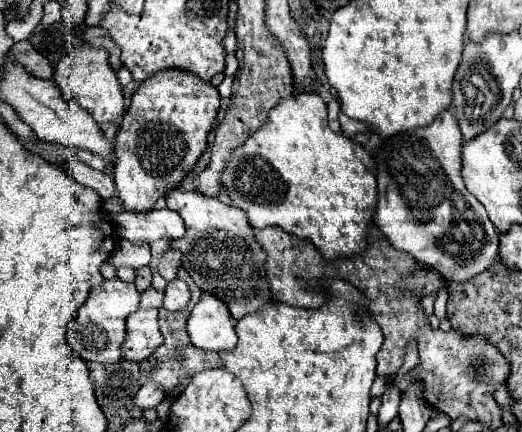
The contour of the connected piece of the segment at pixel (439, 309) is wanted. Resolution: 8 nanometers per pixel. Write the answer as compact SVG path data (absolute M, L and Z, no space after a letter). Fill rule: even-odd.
M442 288L442 292L436 296L436 302L434 302L434 314L438 320L446 318L446 298L448 298L448 292L446 288Z

